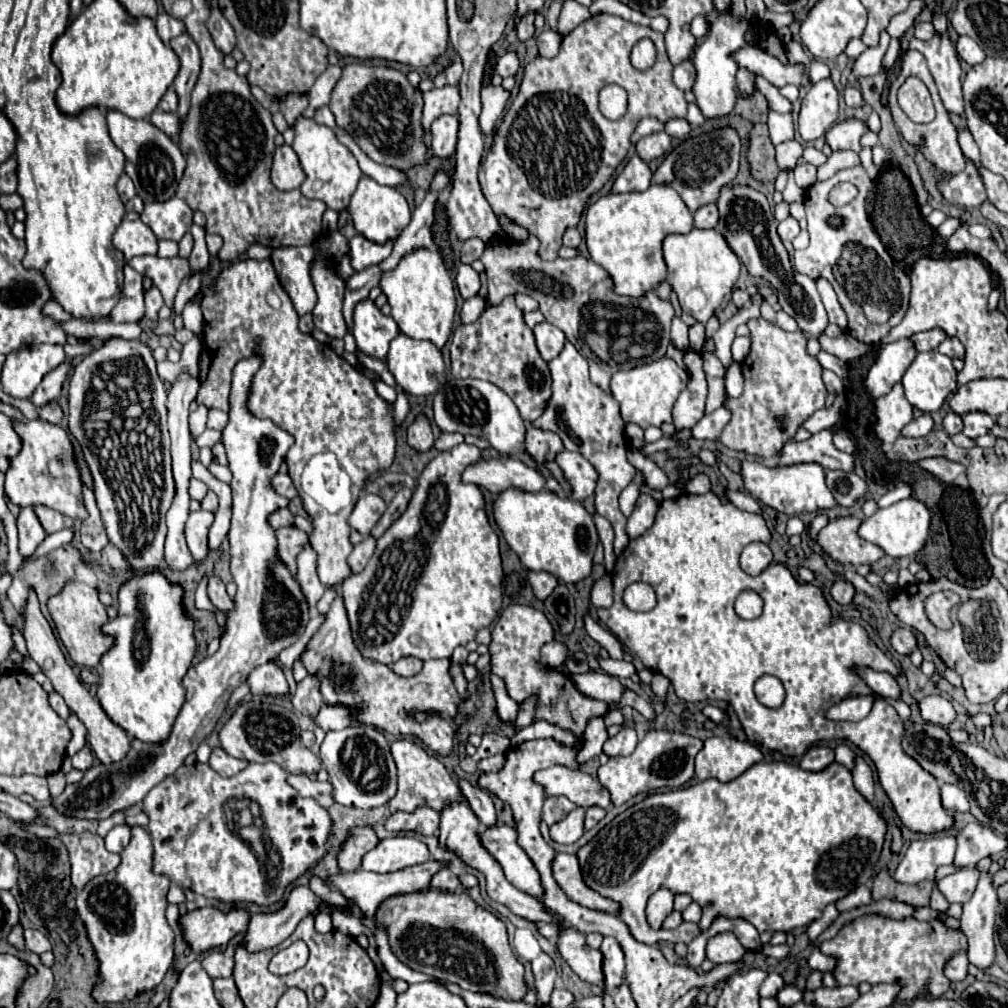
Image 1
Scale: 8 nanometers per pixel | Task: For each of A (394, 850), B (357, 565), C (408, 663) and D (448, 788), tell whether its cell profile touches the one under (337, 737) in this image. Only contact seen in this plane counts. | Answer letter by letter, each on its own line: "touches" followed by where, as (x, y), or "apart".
A: apart
B: apart
C: apart
D: touches (396, 773)

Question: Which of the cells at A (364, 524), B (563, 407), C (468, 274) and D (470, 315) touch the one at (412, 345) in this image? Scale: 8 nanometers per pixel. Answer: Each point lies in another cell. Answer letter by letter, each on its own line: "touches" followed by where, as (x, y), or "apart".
A: apart
B: apart
C: apart
D: apart

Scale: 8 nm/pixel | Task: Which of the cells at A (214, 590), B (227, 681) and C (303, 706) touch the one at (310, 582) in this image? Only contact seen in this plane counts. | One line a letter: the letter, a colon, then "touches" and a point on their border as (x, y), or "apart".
A: apart
B: touches (302, 594)
C: apart

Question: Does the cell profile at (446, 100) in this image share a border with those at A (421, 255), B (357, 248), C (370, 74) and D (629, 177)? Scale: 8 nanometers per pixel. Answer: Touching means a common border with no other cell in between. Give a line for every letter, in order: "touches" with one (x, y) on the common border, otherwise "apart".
A: apart
B: apart
C: touches (421, 122)
D: apart

